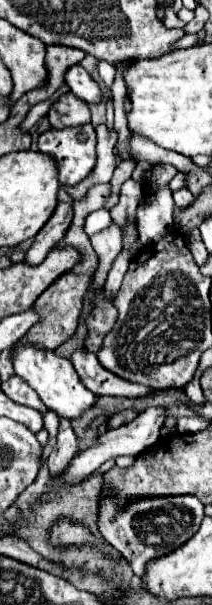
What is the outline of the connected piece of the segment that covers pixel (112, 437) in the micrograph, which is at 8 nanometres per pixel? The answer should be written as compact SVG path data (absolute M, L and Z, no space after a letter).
M152 406L152 408L146 408L144 412L140 412L140 414L136 416L136 420L132 420L132 422L128 422L128 424L116 428L116 430L104 432L102 436L98 436L98 440L96 440L96 444L94 444L92 448L84 450L82 454L78 454L78 456L72 460L72 464L70 464L70 468L68 468L68 472L66 472L66 482L70 482L70 484L80 482L84 476L96 472L96 470L98 470L106 460L110 460L110 458L136 456L138 452L144 452L146 448L150 448L150 446L160 438L160 428L164 426L164 420L166 420L166 408L162 408L162 406Z

